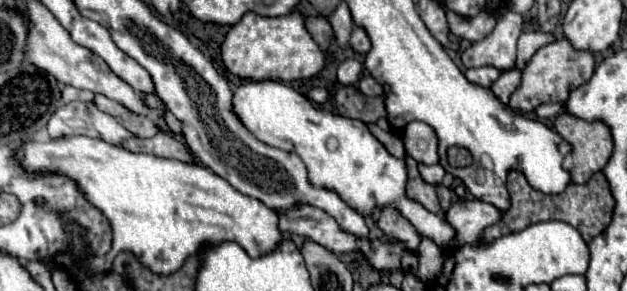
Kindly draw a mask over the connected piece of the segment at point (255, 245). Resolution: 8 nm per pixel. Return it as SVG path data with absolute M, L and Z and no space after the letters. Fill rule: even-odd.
M70 137L54 141L28 141L20 151L20 163L28 171L52 171L70 175L78 187L86 193L90 203L98 207L112 223L114 239L112 249L102 255L88 259L88 273L104 273L112 269L112 261L120 251L132 251L146 267L158 275L170 275L182 267L184 259L200 249L200 245L214 245L222 241L236 241L250 257L262 257L276 251L282 245L282 231L278 227L278 213L262 201L242 195L228 181L212 173L204 165L188 165L176 159L162 159L146 153L130 153L124 147L114 147L102 139Z

